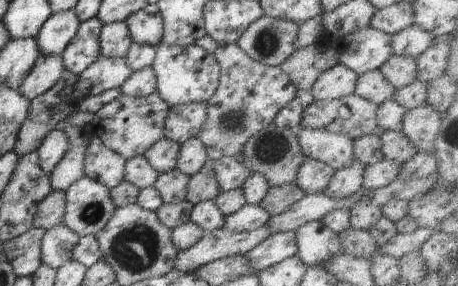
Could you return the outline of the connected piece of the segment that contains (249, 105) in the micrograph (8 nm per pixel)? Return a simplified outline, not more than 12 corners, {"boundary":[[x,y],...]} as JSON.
{"boundary":[[237,43],[213,54],[219,84],[198,138],[234,157],[299,90]]}

